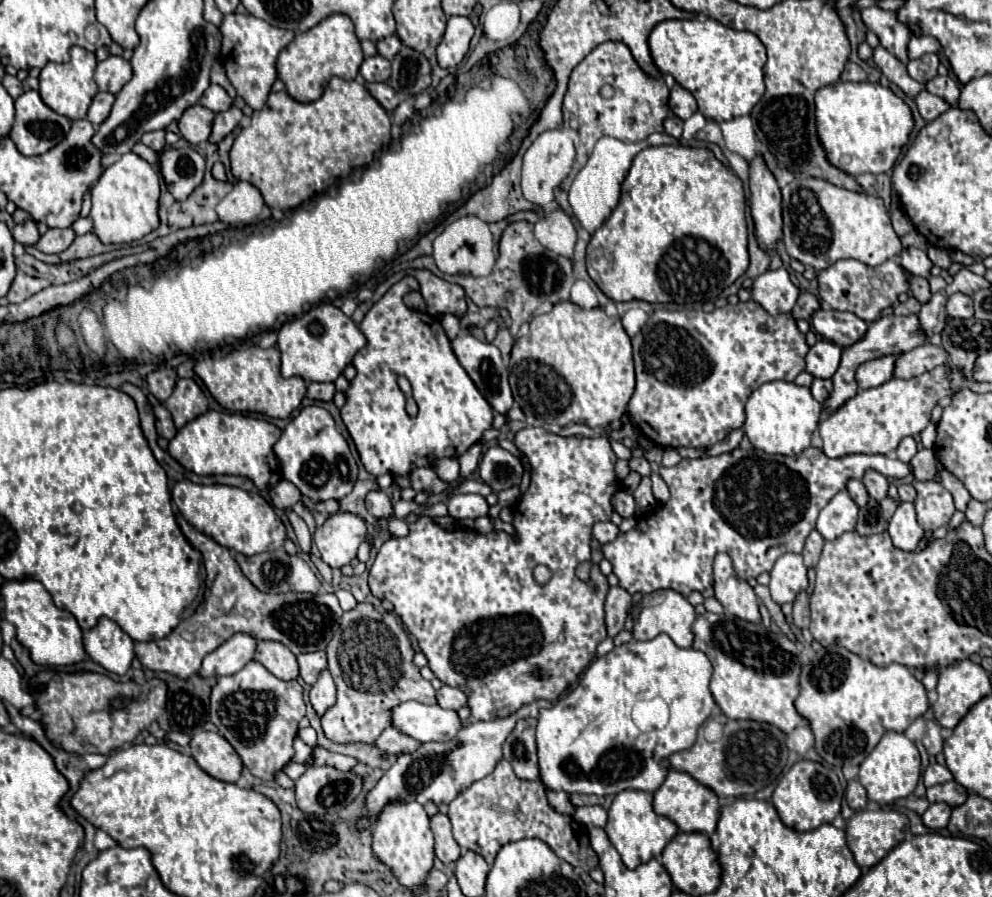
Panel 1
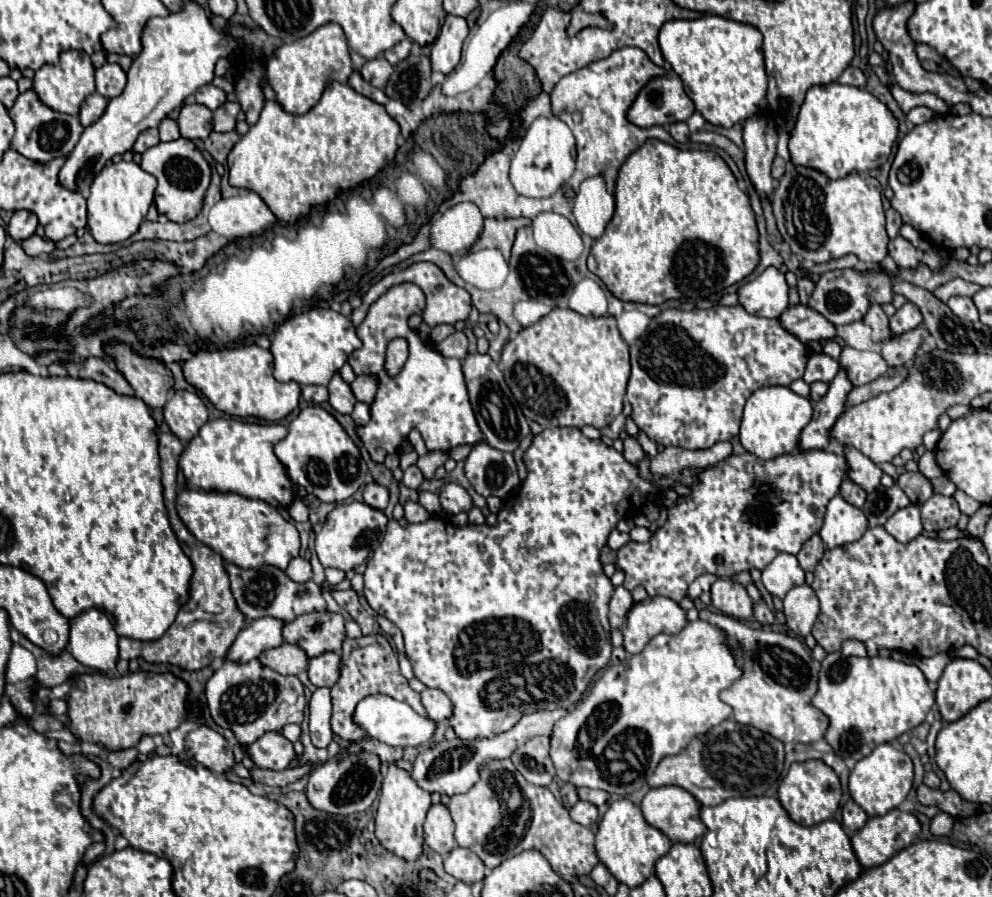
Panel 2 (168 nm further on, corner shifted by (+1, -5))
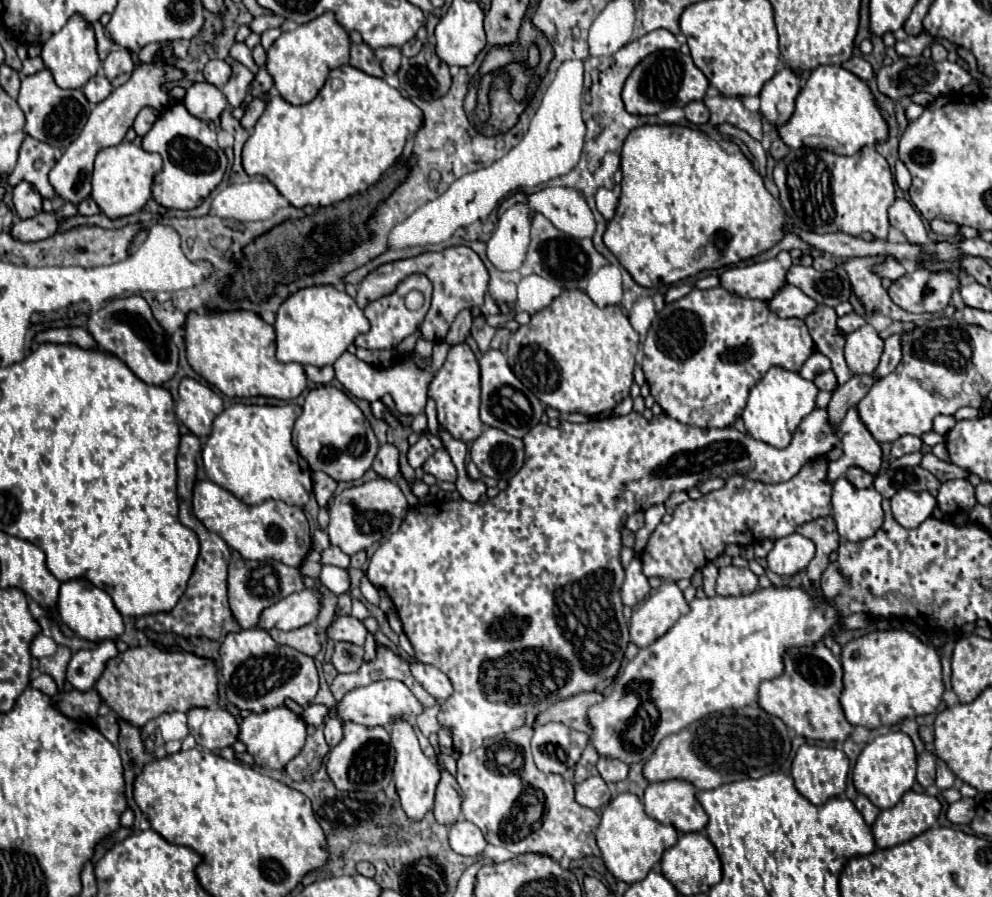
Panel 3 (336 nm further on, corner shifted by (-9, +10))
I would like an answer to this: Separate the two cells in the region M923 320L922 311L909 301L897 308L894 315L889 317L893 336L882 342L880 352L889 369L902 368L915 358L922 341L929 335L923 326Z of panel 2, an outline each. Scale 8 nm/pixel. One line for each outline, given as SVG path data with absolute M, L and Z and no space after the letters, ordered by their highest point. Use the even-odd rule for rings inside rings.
M907 301L900 308L897 308L892 317L889 317L889 325L892 335L898 336L923 326L924 317L922 311L919 310L916 304Z
M921 326L898 336L893 335L890 339L882 342L880 354L888 368L902 368L904 365L909 365L927 335L929 335L927 329Z

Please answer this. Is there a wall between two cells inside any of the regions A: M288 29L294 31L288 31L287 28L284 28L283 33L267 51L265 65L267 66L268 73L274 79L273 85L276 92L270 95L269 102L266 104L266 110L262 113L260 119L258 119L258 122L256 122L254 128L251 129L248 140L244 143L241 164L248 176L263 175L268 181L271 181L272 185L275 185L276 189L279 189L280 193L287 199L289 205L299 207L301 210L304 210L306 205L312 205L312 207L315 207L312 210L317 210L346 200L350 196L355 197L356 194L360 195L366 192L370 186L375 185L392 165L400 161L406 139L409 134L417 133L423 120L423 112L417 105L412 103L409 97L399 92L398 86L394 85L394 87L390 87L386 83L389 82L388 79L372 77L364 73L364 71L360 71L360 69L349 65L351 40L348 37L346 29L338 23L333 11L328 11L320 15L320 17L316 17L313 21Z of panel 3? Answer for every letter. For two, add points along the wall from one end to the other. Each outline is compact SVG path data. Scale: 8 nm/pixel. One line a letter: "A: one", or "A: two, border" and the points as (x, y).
A: two, border (348, 64), (334, 68), (315, 97), (303, 104), (293, 104), (275, 92)

